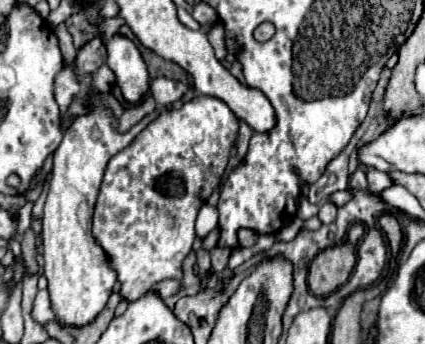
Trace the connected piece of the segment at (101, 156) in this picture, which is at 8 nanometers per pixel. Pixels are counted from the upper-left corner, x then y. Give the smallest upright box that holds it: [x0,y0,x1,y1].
[43,36,159,328]

